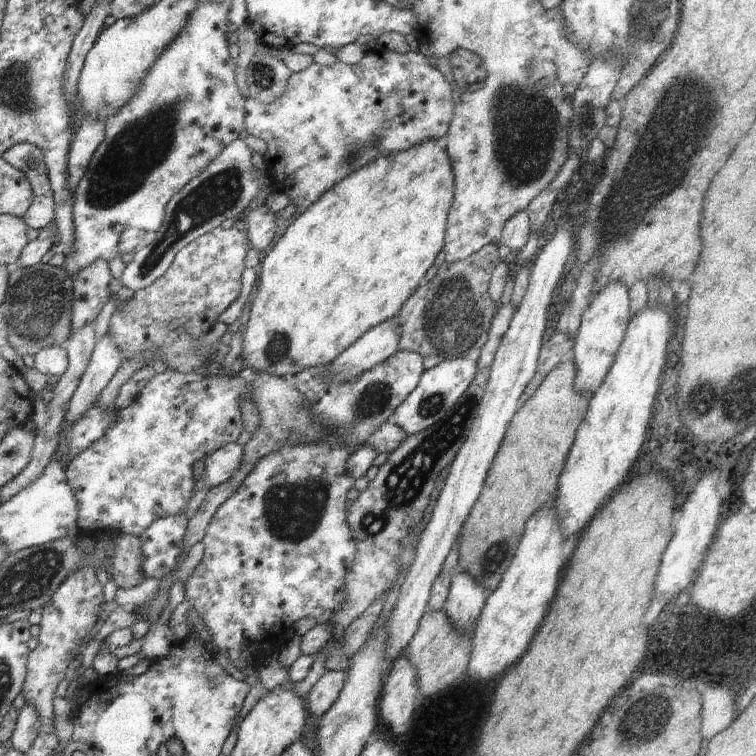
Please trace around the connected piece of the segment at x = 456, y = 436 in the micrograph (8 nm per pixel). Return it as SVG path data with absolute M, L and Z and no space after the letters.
M512 301L508 304L498 305L497 312L490 324L486 344L477 353L476 376L458 402L446 412L442 419L426 430L407 435L404 442L399 444L394 452L388 454L384 464L379 466L379 471L369 482L368 488L359 492L357 499L347 500L346 522L356 538L356 558L352 560L352 568L348 568L348 572L344 576L346 600L344 600L342 608L332 614L333 633L327 642L327 647L314 655L314 662L304 680L290 683L303 698L326 672L324 656L326 656L326 650L330 648L330 644L340 640L340 637L346 632L346 628L358 616L364 614L380 596L387 596L398 580L401 569L398 556L400 556L403 540L408 536L410 530L417 528L418 523L422 520L430 494L434 490L436 478L444 468L449 468L452 464L468 436L474 419L480 412L480 403L488 384L490 368L498 345L506 334L516 309Z

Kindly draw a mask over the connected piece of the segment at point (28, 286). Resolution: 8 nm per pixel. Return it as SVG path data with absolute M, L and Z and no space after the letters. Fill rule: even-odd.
M38 262L32 268L19 269L9 275L9 287L1 311L7 325L8 343L18 354L34 356L43 348L61 346L71 335L73 282L79 274L71 277L64 274L49 263Z

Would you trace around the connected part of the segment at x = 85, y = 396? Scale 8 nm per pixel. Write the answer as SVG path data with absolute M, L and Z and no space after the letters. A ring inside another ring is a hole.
M106 333L94 347L88 368L84 371L76 392L70 398L63 424L74 424L84 416L84 412L90 406L97 403L100 393L122 366L123 361L124 356L120 348L116 348L116 343L112 344L112 336Z

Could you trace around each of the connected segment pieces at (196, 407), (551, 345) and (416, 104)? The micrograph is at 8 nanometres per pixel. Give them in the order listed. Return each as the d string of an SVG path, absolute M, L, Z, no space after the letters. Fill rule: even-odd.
M165 370L154 374L131 405L116 411L117 421L104 432L104 436L66 464L65 481L74 492L78 504L76 532L97 540L112 540L119 534L139 537L159 518L185 514L198 489L197 475L204 458L212 456L228 443L238 442L239 436L245 432L240 399L252 396L250 383L250 378L245 375L228 376L217 372L194 376Z
M553 330L551 333L550 338L544 342L541 348L536 374L530 381L530 384L524 389L522 396L520 396L520 404L526 404L528 399L534 396L540 384L544 382L546 376L554 368L558 368L560 364L564 364L564 361L573 360L575 338L570 338L568 334L562 334L562 332L558 332L557 330Z
M374 45L355 65L340 61L332 66L312 63L300 72L292 72L280 98L269 104L245 99L244 130L267 144L263 158L270 192L286 194L300 214L354 170L370 164L378 156L404 152L428 140L442 142L454 116L452 93L455 90L431 64L431 59L419 51L398 54Z

